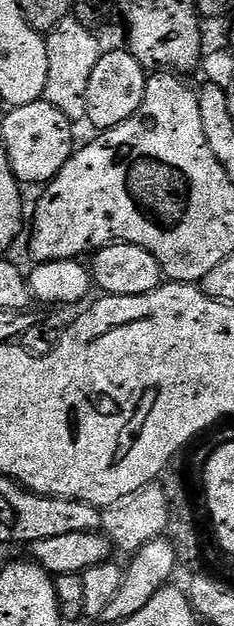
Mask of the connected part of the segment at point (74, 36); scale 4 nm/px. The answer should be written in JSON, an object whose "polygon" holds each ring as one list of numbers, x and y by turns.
{"polygon":[[69,16,47,35,48,71,46,72,46,88,43,101,54,104,58,112,73,120,83,119,86,115,86,87,90,85,90,75,94,72,94,64,98,64,102,53,100,42,96,39,97,31]]}

